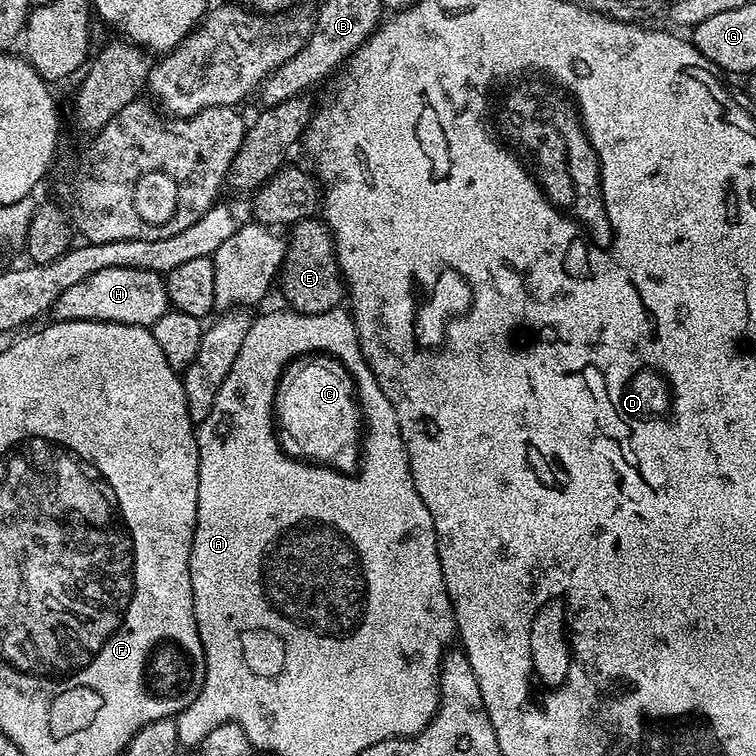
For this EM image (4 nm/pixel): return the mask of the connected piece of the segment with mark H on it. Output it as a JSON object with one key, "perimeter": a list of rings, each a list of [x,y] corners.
{"perimeter":[[[103,268],[90,278],[70,286],[52,304],[51,315],[56,320],[97,320],[107,324],[133,324],[151,328],[162,314],[170,311],[168,291],[164,285],[165,277],[158,272],[138,270],[137,268]]]}

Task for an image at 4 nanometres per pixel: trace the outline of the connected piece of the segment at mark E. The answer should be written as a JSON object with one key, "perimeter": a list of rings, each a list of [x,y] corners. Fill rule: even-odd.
{"perimeter":[[[315,216],[310,219],[300,220],[298,223],[291,227],[289,232],[292,233],[287,233],[286,236],[286,251],[284,253],[284,267],[282,269],[282,280],[284,276],[284,300],[286,303],[288,303],[285,305],[287,305],[291,311],[301,312],[302,314],[322,314],[323,312],[329,312],[330,310],[341,307],[341,305],[343,305],[346,300],[346,285],[343,276],[340,275],[340,267],[336,261],[336,246],[334,243],[334,237],[331,233],[331,228],[329,228],[323,219]]]}

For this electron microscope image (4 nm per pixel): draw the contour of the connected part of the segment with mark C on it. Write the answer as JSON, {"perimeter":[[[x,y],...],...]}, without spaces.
{"perimeter":[[[311,353],[292,360],[276,388],[274,422],[280,446],[288,456],[353,473],[360,461],[362,414],[352,376],[337,357]]]}

